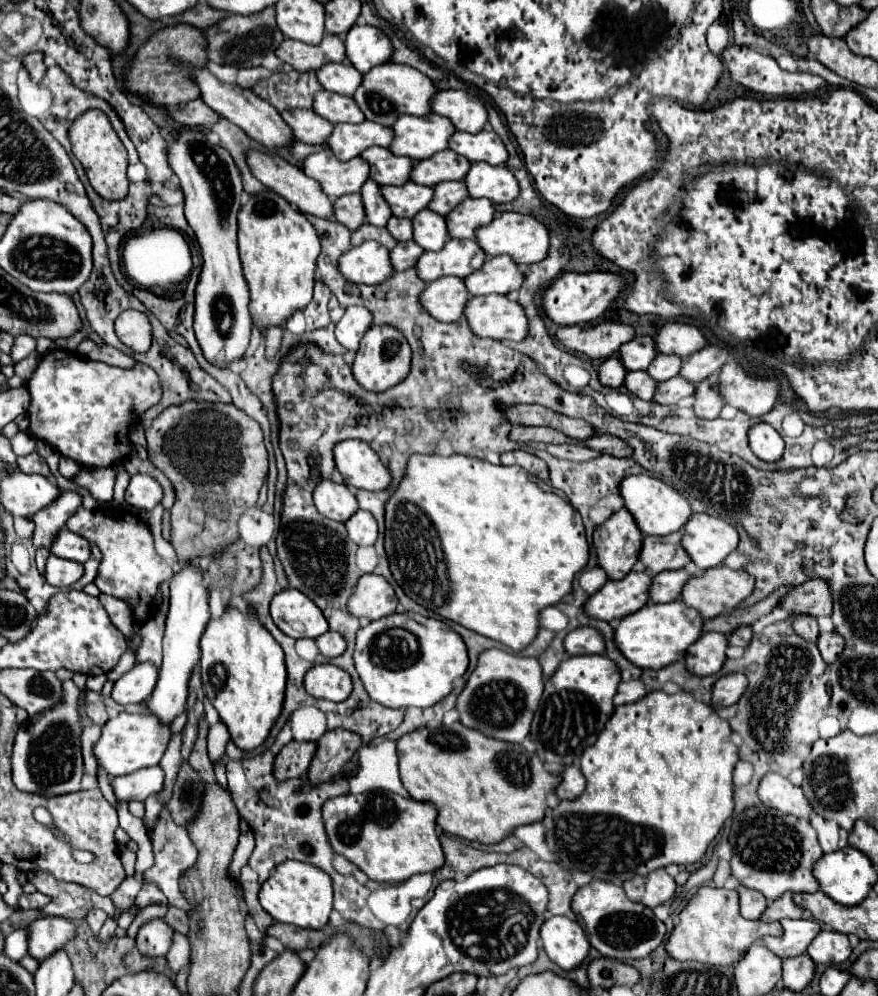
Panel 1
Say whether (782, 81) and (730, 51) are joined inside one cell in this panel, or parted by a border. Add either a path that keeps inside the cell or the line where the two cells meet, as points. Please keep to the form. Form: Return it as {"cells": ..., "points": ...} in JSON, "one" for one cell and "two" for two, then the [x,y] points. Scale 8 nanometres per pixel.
{"cells":"one","points":[[772,72],[751,59]]}

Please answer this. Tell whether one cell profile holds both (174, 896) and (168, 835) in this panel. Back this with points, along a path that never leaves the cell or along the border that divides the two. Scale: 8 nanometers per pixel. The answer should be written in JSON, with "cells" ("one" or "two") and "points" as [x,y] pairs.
{"cells":"one","points":[[169,884],[167,873]]}

